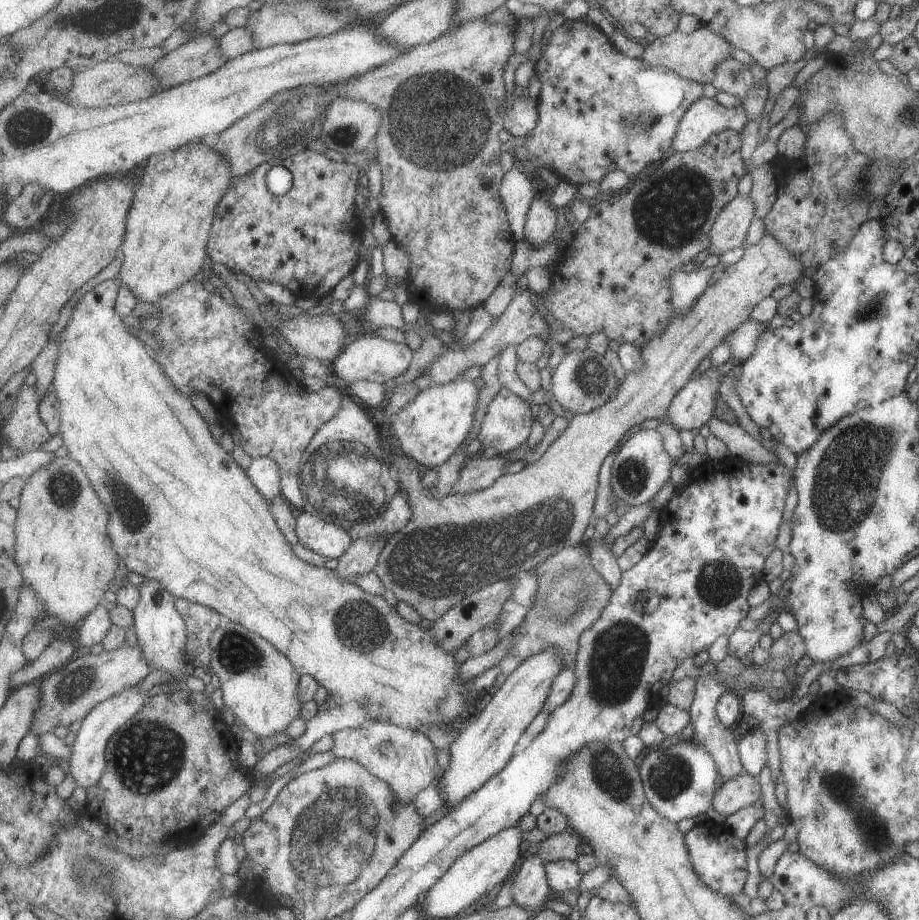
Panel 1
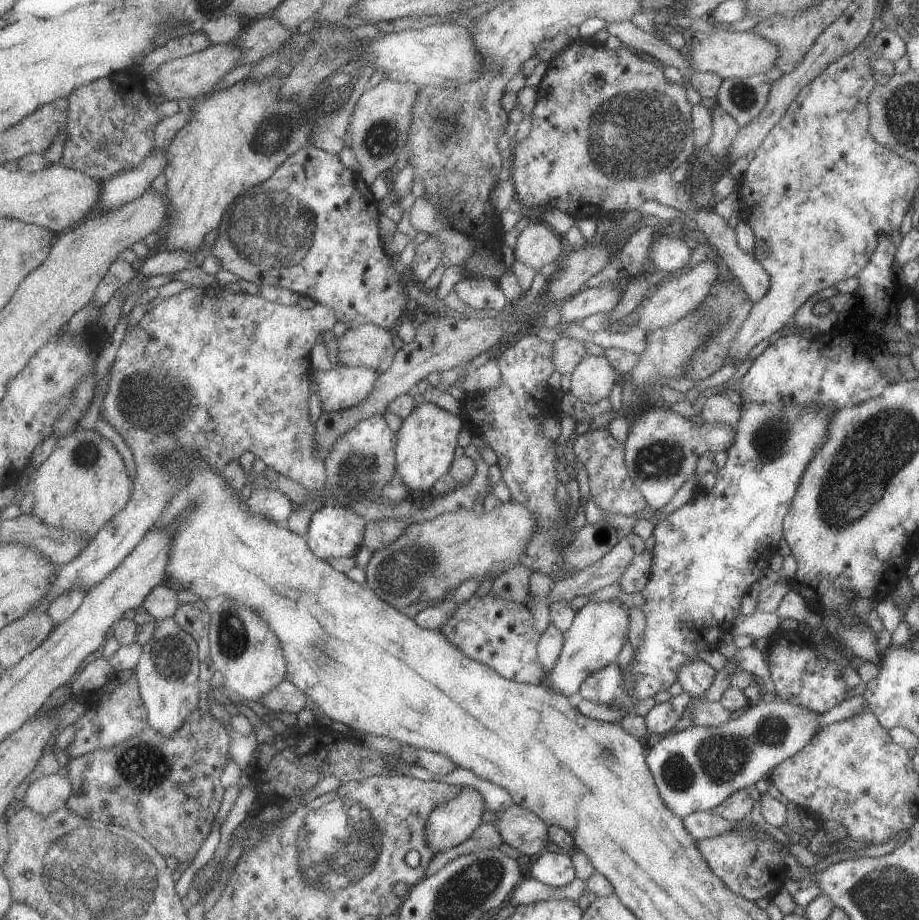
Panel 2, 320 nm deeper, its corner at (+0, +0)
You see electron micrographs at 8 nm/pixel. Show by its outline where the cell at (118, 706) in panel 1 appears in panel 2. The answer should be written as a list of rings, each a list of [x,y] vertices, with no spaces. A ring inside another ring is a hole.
[[[49,774],[41,776],[30,784],[24,797],[24,804],[39,814],[51,814],[67,805],[73,794],[73,782],[68,775]]]

